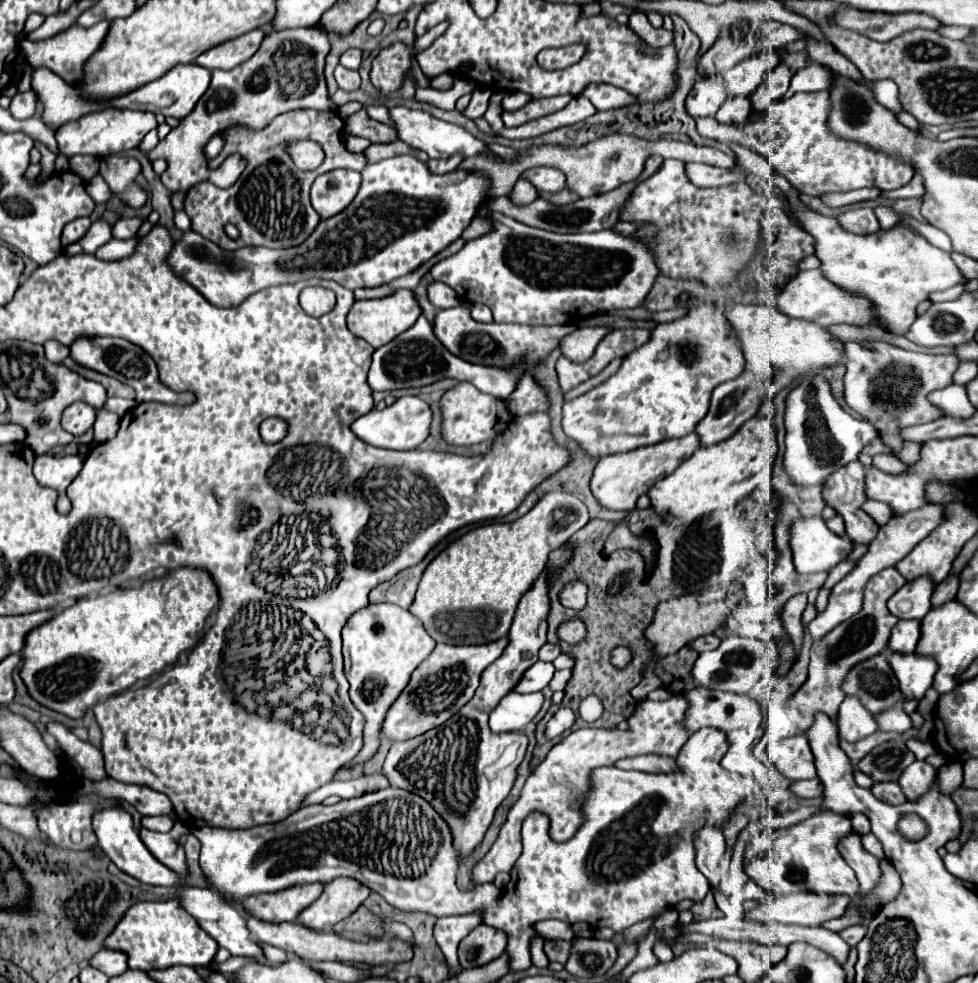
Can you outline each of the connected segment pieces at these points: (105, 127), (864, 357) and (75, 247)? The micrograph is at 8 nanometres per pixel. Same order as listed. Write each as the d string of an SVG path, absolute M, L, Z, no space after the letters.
M104 108L100 112L90 112L88 116L82 116L78 120L72 120L58 128L56 140L58 148L66 158L72 158L76 154L88 154L94 158L106 158L110 154L120 154L136 148L142 138L156 128L158 122L152 112L142 112L142 110L128 110L128 108Z
M884 342L874 344L844 344L846 350L846 376L844 376L844 396L852 410L862 414L866 420L872 420L880 428L884 444L898 452L900 428L924 424L940 418L940 412L928 404L928 392L936 388L946 388L952 384L952 374L958 368L958 358L954 354L934 356L922 352L908 352Z
M98 220L92 224L92 228L86 232L86 236L82 240L78 240L76 244L72 244L66 250L68 250L68 254L78 254L78 252L94 254L96 248L100 248L108 240L112 240L112 224L106 220Z

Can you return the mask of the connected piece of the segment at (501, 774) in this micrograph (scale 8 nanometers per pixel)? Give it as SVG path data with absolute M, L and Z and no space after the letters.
M570 542L548 556L544 570L518 604L514 622L508 632L508 646L504 648L502 656L482 672L474 698L458 712L458 716L452 716L452 720L440 728L428 730L424 736L392 744L386 756L382 774L388 778L390 786L414 792L432 804L432 808L450 826L458 860L468 858L482 844L496 808L504 802L514 786L516 768L524 758L528 738L522 732L492 734L488 728L488 714L492 708L496 708L500 698L518 684L524 670L528 670L538 660L538 650L542 644L546 644L550 582L552 576L564 570L564 566L572 560L572 550L574 548Z

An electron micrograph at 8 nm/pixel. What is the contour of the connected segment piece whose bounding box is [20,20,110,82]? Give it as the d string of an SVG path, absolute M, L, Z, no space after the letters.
M102 20L90 28L80 28L78 24L70 26L68 30L64 32L58 32L56 36L50 36L50 38L44 38L44 40L38 40L38 42L32 42L28 38L24 38L20 42L20 48L24 52L24 58L32 64L32 66L46 66L50 68L52 72L56 72L62 80L66 82L80 82L82 80L82 66L84 62L88 60L88 56L92 56L92 52L100 46L100 42L104 40L106 32L108 32L108 26L110 22L108 20Z

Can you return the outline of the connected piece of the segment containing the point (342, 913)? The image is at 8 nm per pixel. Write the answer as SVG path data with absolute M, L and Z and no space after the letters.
M334 878L324 886L322 896L298 916L298 922L316 930L330 928L352 914L370 894L372 890L354 878Z

